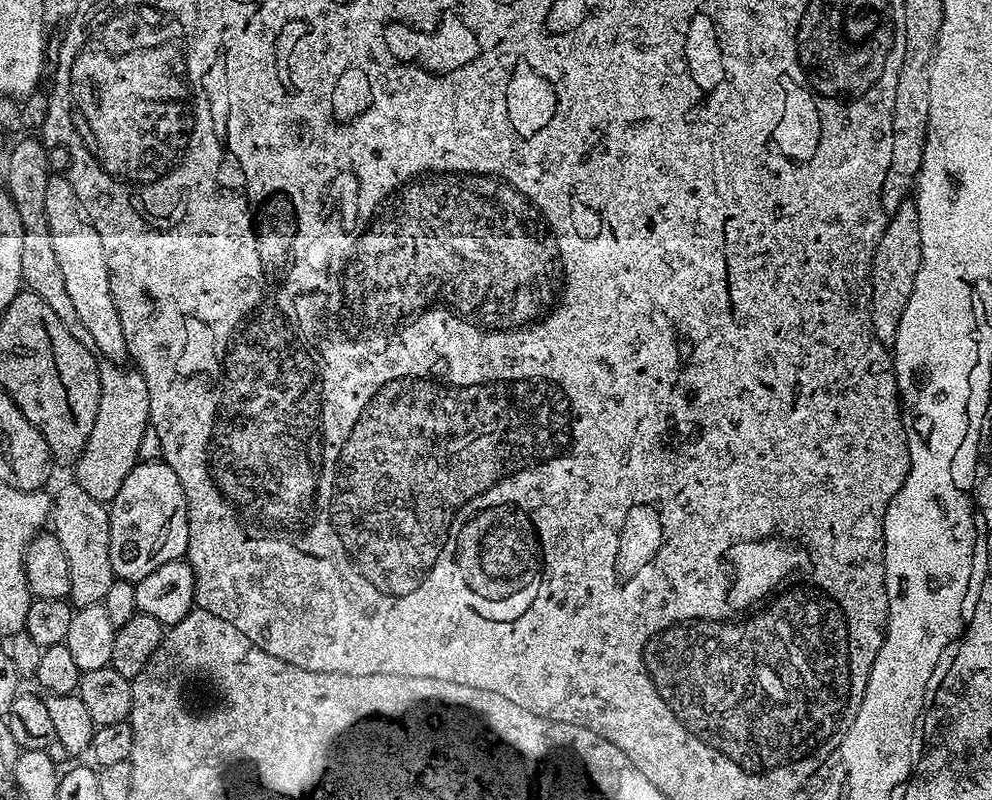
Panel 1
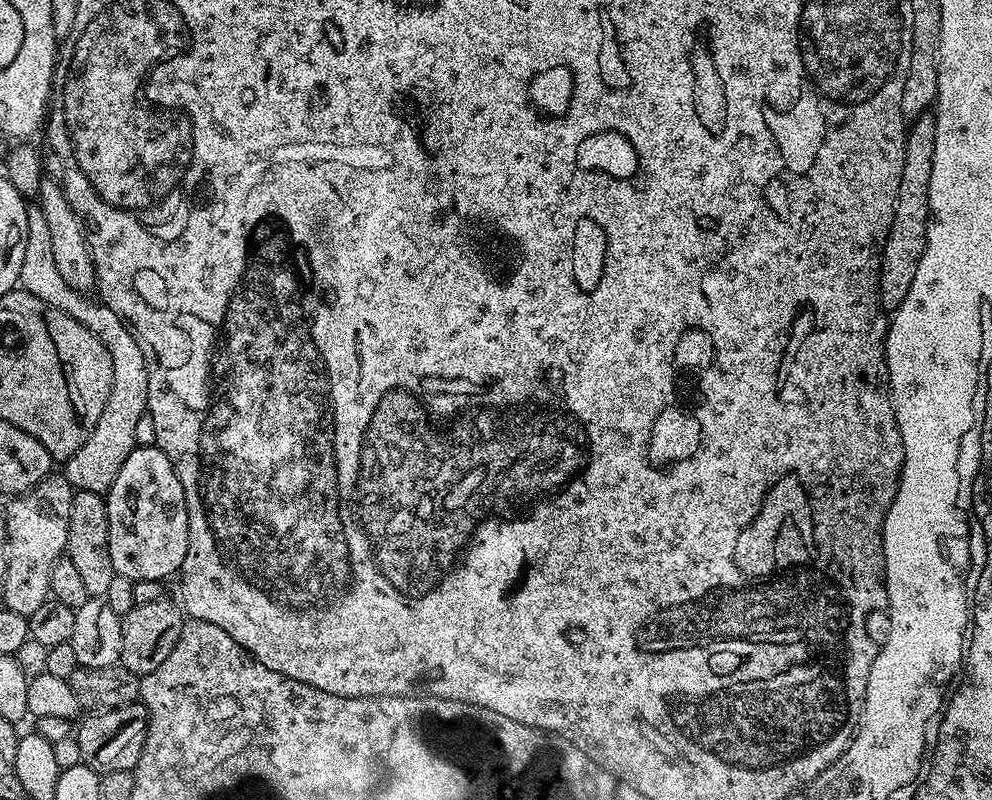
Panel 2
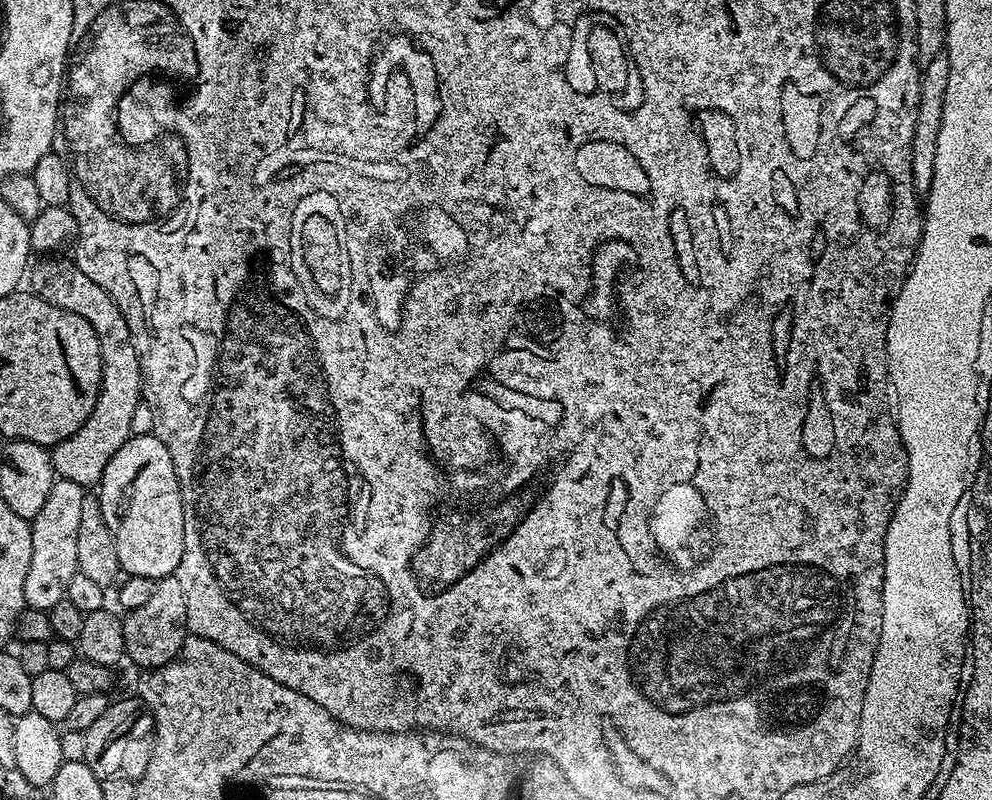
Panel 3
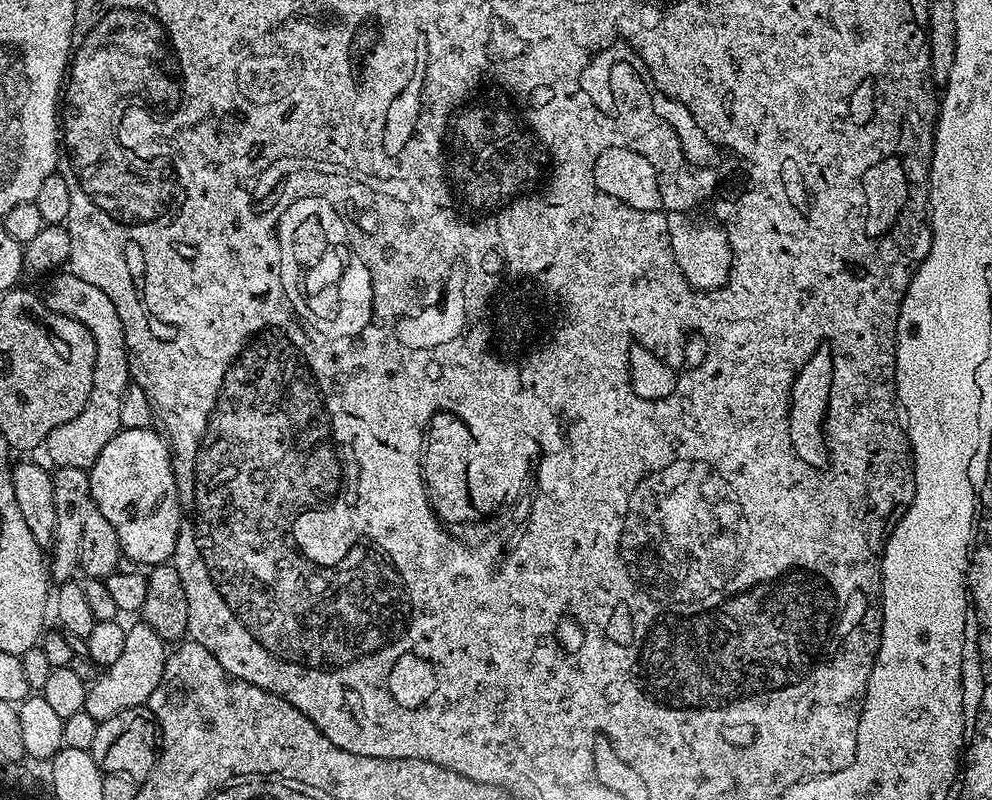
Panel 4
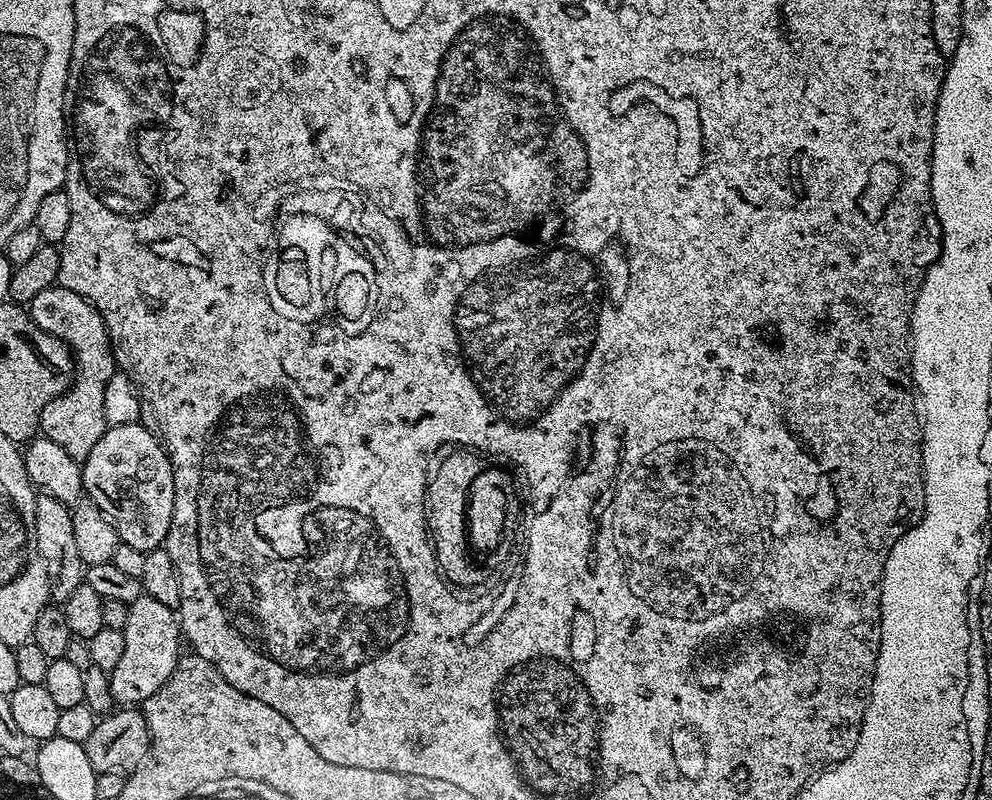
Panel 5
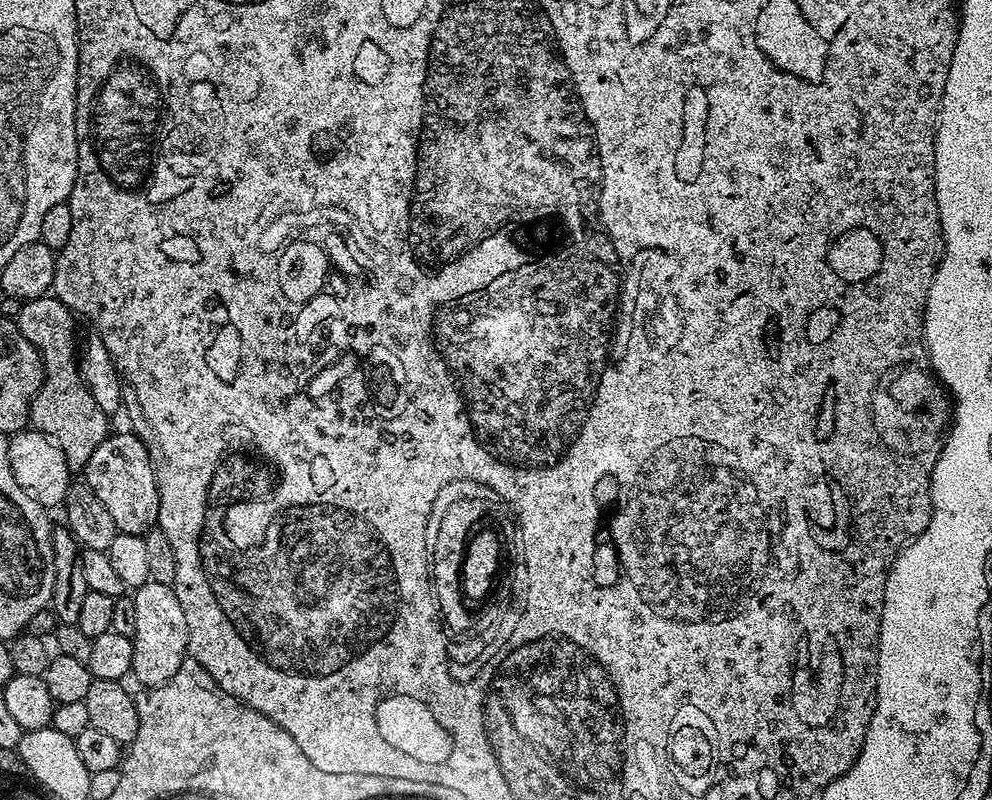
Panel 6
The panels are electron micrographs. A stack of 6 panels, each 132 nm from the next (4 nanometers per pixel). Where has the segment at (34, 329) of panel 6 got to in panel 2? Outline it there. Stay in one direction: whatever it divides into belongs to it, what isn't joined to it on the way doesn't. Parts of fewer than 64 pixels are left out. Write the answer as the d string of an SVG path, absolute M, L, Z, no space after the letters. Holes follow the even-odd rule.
M36 202L29 203L26 210L26 254L22 257L22 270L18 284L23 291L34 294L34 298L42 298L42 302L46 302L46 306L54 306L54 310L62 310L66 314L70 314L70 318L82 322L82 326L86 326L86 330L90 330L90 334L94 334L98 338L98 342L102 342L102 346L106 346L106 350L110 350L110 362L114 362L114 378L110 398L106 402L106 410L102 410L102 418L98 418L98 426L94 426L94 431L91 432L90 438L86 438L84 445L78 449L78 454L74 454L68 459L62 468L62 474L72 483L76 492L93 492L104 496L110 490L110 486L114 486L114 478L118 478L118 470L122 470L122 462L126 462L126 458L130 458L130 454L138 447L134 438L138 418L145 416L148 410L146 358L142 354L138 342L133 338L132 331L122 322L122 318L118 318L118 314L114 314L114 310L110 310L110 306L106 306L96 298L91 300L91 295L74 289L62 278L61 271L57 269L57 263L54 262L53 243L46 217L39 203Z

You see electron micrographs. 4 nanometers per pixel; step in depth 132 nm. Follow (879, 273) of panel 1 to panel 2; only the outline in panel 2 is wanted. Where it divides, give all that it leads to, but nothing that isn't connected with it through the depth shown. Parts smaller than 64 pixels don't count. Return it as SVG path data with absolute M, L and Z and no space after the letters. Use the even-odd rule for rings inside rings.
M926 111L907 125L904 134L904 161L902 182L898 182L898 194L894 202L894 222L888 231L884 248L880 251L880 307L895 310L910 294L918 262L926 250L928 241L928 203L930 202L930 170L934 170L934 138L936 117Z

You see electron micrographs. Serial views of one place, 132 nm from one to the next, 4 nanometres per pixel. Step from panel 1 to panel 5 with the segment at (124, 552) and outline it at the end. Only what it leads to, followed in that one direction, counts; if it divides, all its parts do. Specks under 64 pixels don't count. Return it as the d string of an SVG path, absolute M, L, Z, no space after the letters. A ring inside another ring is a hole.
M143 423L108 428L98 438L94 450L82 462L84 496L93 500L108 515L108 520L120 536L120 543L134 546L134 550L146 553L161 547L170 530L170 518L174 514L174 474L172 462L157 433Z

